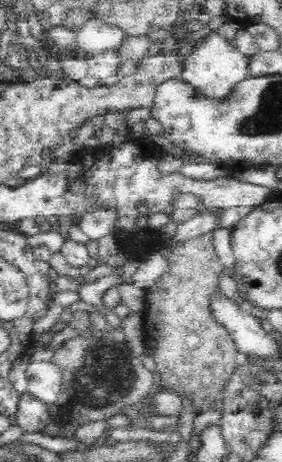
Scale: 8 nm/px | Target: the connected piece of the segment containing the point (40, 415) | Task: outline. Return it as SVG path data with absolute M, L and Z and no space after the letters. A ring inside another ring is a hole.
M25 392L19 398L16 418L24 433L42 433L53 422L48 405Z

